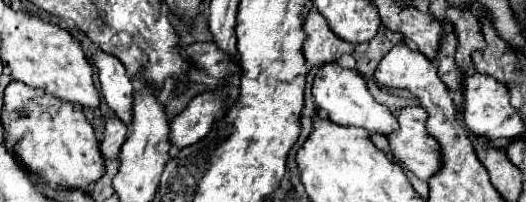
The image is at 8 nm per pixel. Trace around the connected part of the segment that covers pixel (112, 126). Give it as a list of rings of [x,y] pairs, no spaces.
[[[116,116],[106,118],[106,130],[100,142],[100,152],[104,158],[110,158],[110,160],[118,158],[118,152],[126,140],[126,132],[128,132],[128,126],[122,124],[122,120],[118,120]]]

